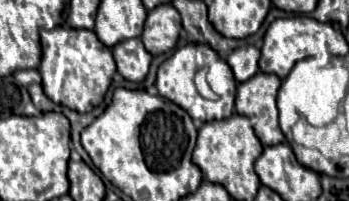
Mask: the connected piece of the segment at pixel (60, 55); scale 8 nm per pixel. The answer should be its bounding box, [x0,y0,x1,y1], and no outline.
[39,26,115,112]

